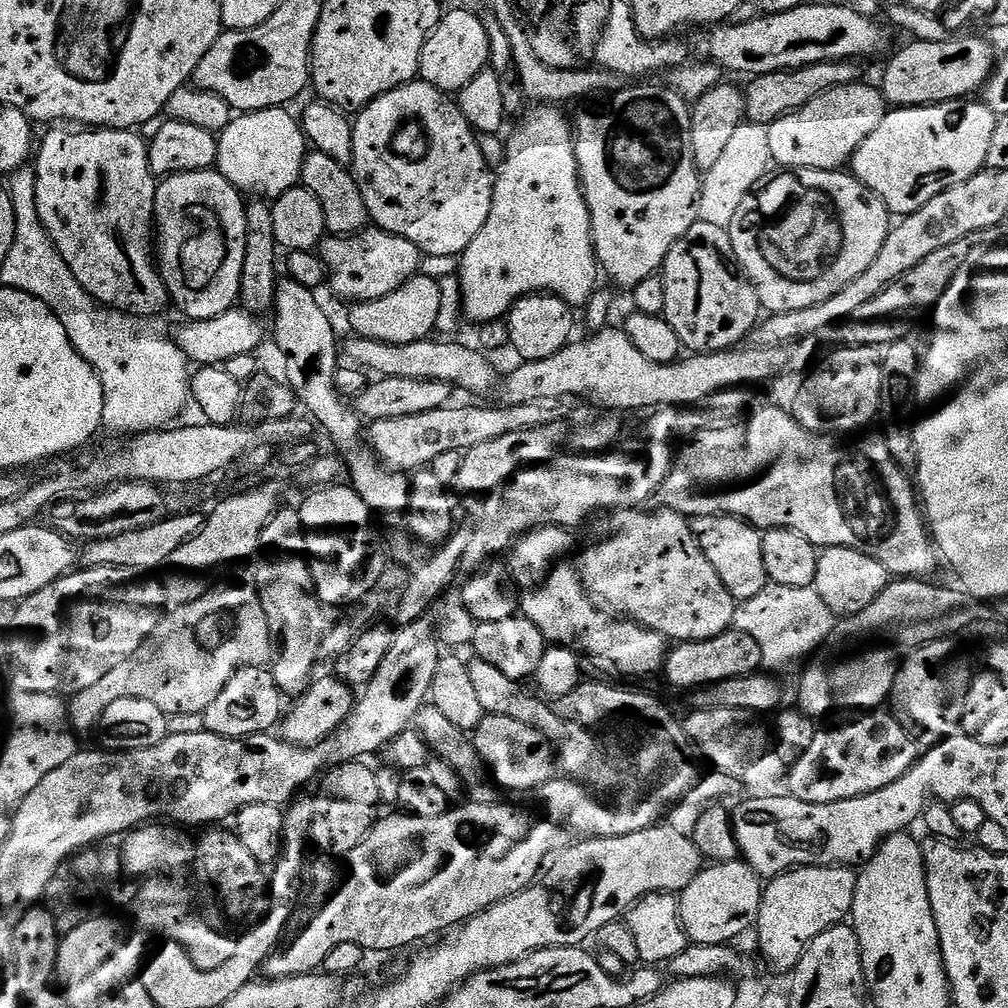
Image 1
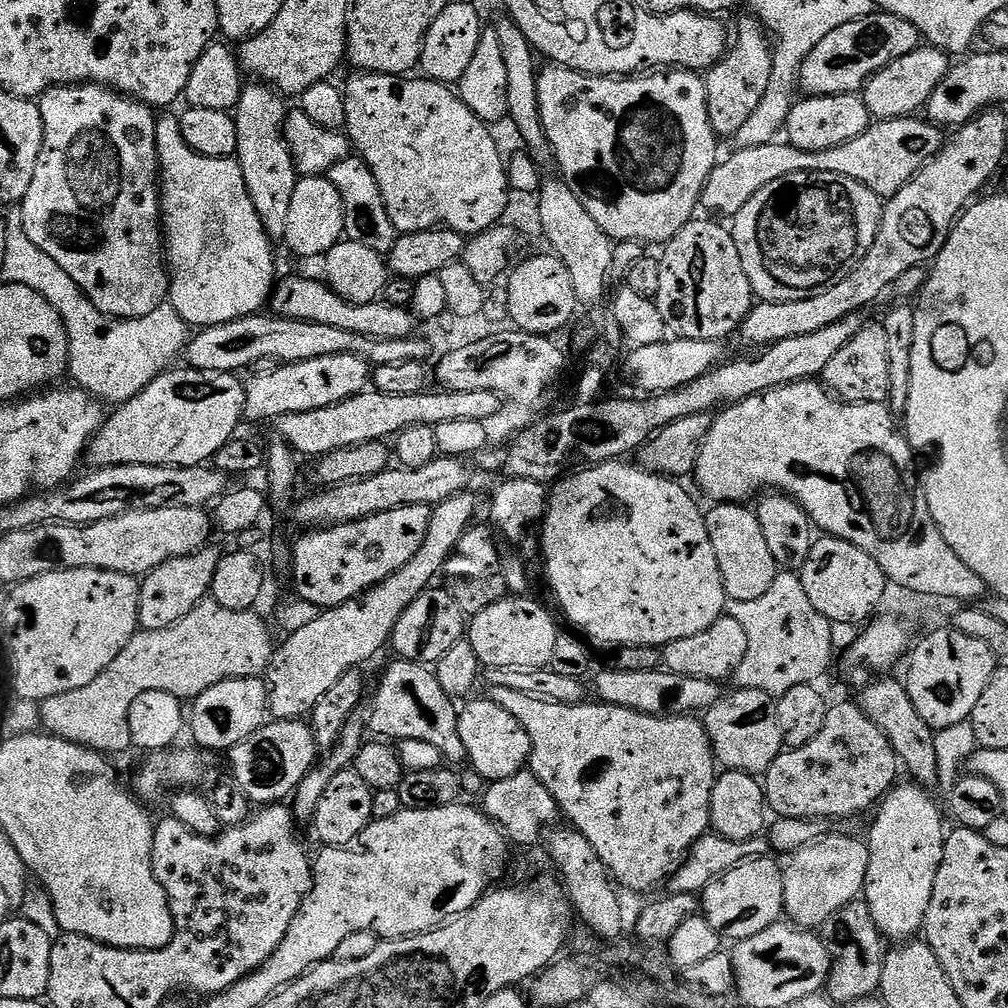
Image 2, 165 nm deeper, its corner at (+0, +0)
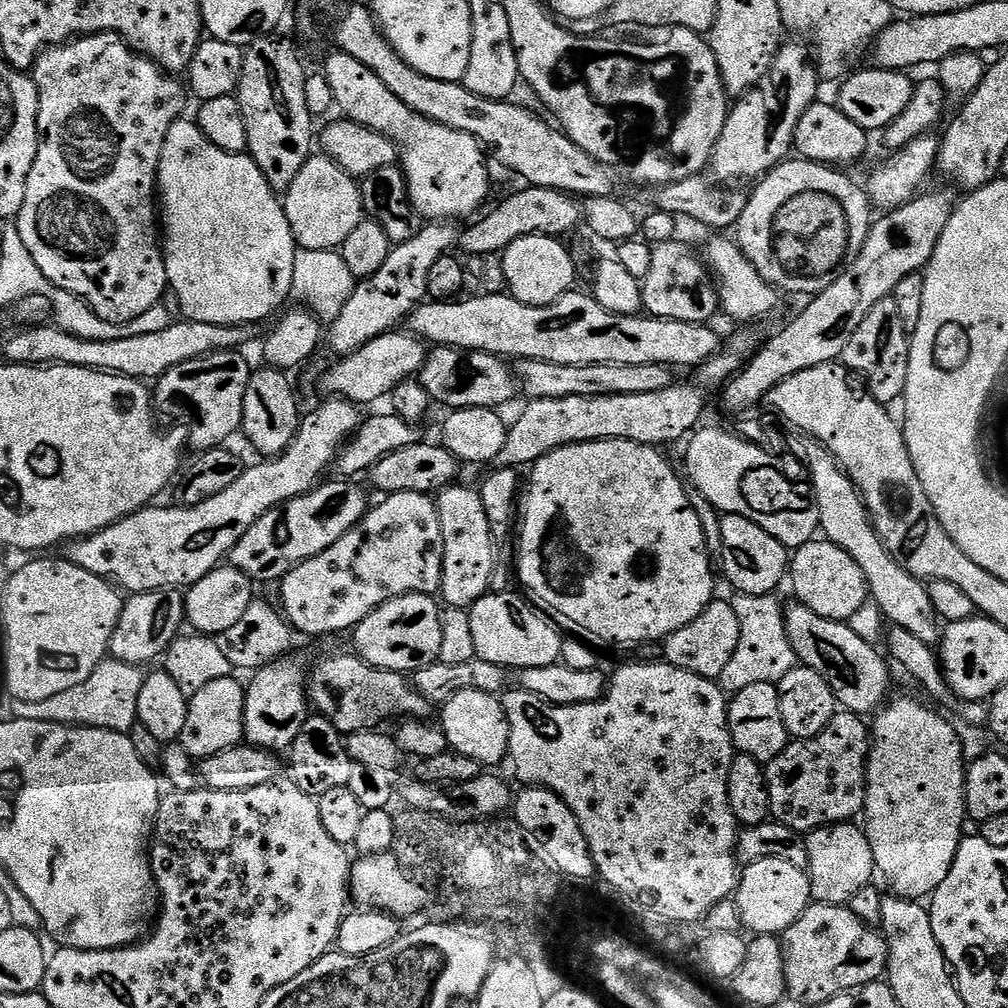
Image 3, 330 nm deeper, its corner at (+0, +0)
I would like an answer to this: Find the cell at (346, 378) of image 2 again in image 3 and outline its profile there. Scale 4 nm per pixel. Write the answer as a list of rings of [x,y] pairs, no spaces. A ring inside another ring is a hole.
[[[393,330],[366,342],[349,356],[341,356],[336,365],[320,380],[320,388],[332,398],[351,400],[357,406],[391,397],[404,379],[415,377],[429,354],[425,341],[408,330]]]

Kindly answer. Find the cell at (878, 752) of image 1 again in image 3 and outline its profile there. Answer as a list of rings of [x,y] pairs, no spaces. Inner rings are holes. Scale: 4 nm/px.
[[[837,711],[820,733],[809,740],[793,739],[773,760],[767,761],[771,819],[807,834],[828,824],[859,817],[868,793],[868,754],[873,739],[865,717]]]

